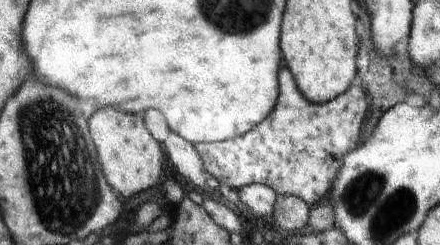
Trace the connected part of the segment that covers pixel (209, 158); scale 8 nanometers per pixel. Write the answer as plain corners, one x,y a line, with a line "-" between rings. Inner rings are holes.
282,68
282,98
278,98
278,110
274,110
274,114
269,114
260,125
241,137
220,142
196,143
194,148
202,159
207,176
214,176
219,184
226,184
232,190
239,191
245,186
256,183
272,187
278,196
295,196
309,205
318,205
328,197
332,186
336,183
345,154
354,150
354,146
358,144
366,112
368,112
368,102
364,90
360,90
358,86
350,86
342,94
342,98
334,98
334,102
318,106
304,100
290,70

